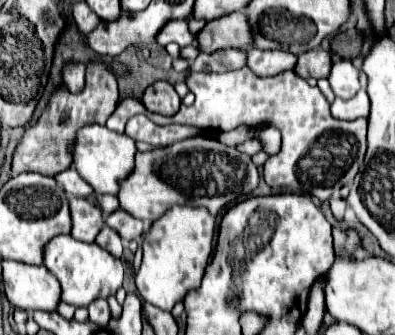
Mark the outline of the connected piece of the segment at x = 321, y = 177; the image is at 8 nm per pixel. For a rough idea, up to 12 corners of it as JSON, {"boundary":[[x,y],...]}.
{"boundary":[[188,70],[156,124],[278,126],[271,188],[320,202],[358,174],[366,118],[336,120],[294,70]]}

